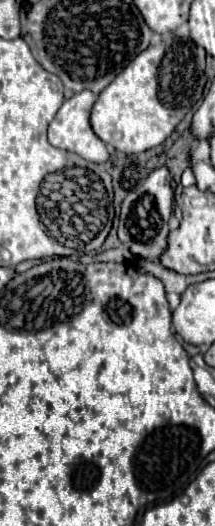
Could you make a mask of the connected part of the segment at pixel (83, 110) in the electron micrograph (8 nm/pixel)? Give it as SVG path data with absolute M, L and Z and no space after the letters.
M78 92L64 100L58 114L48 126L48 140L52 146L76 152L88 162L102 164L108 160L106 144L94 134L90 126L90 110L96 102L94 92Z

